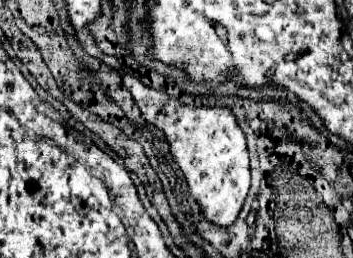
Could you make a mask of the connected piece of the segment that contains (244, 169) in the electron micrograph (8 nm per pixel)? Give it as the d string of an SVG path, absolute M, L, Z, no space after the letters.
M130 75L130 93L142 117L162 129L170 143L174 161L186 175L190 195L198 201L202 215L214 225L228 227L236 221L250 189L246 137L230 107L190 107L178 99L144 85Z

